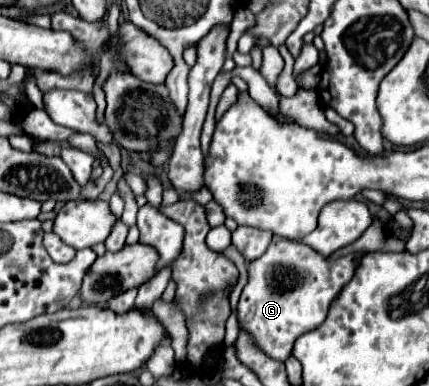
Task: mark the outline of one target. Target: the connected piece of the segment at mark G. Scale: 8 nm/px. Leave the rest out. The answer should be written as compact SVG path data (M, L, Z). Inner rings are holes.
M281 239L271 243L263 257L249 263L249 281L239 299L239 327L247 329L269 357L285 361L297 337L325 321L331 301L351 281L361 257L363 253L353 253L331 263L301 241ZM283 275L285 281L281 285L279 279Z

